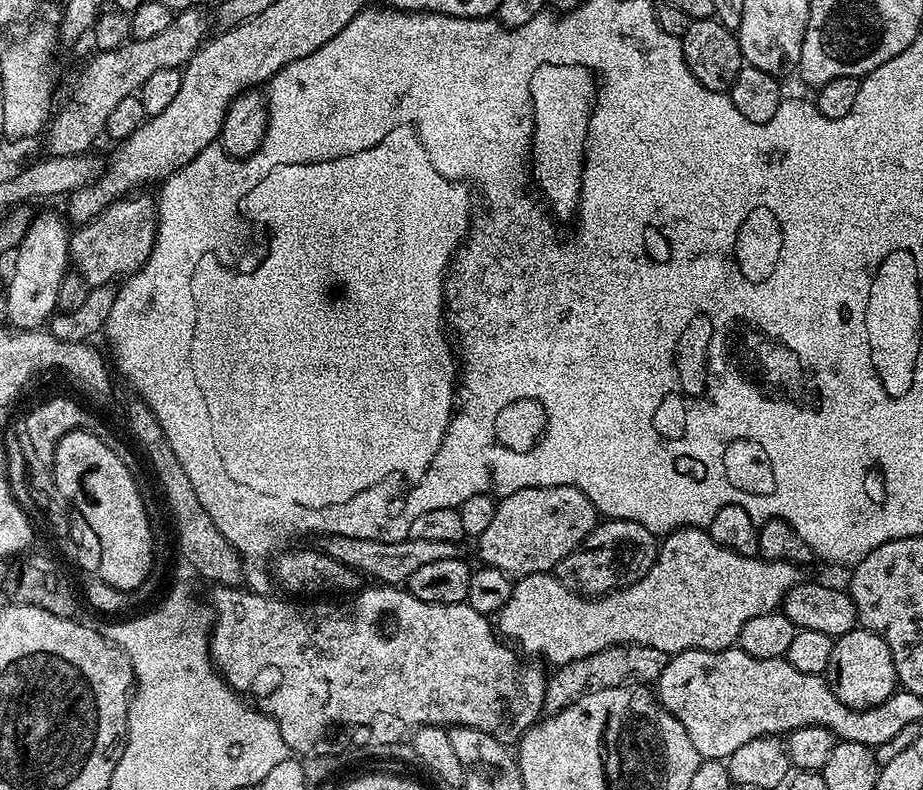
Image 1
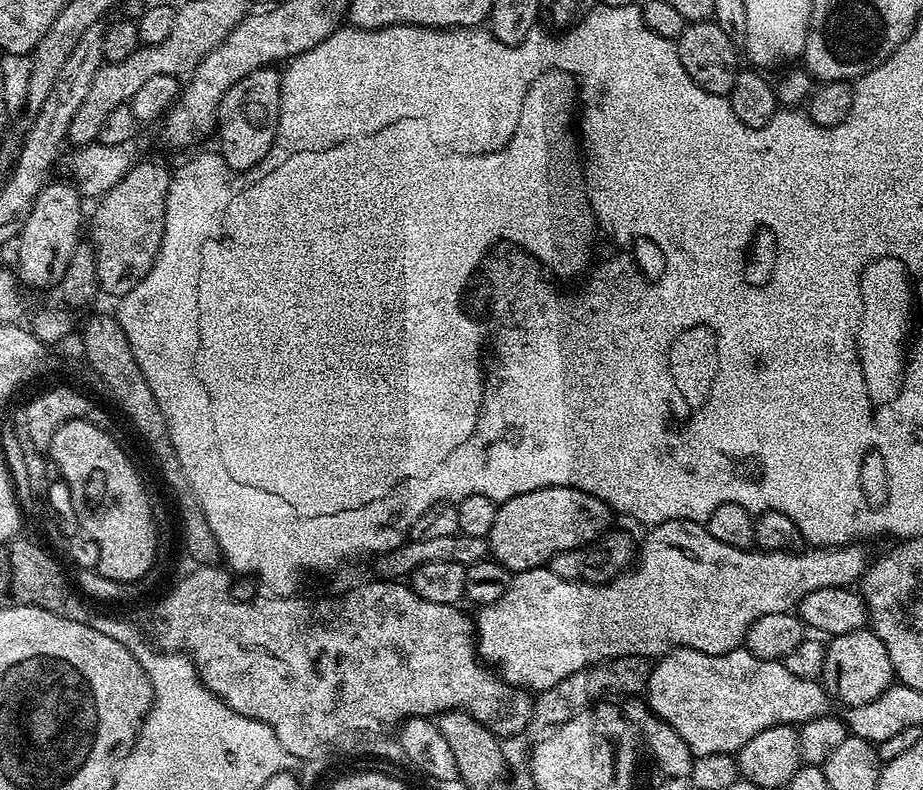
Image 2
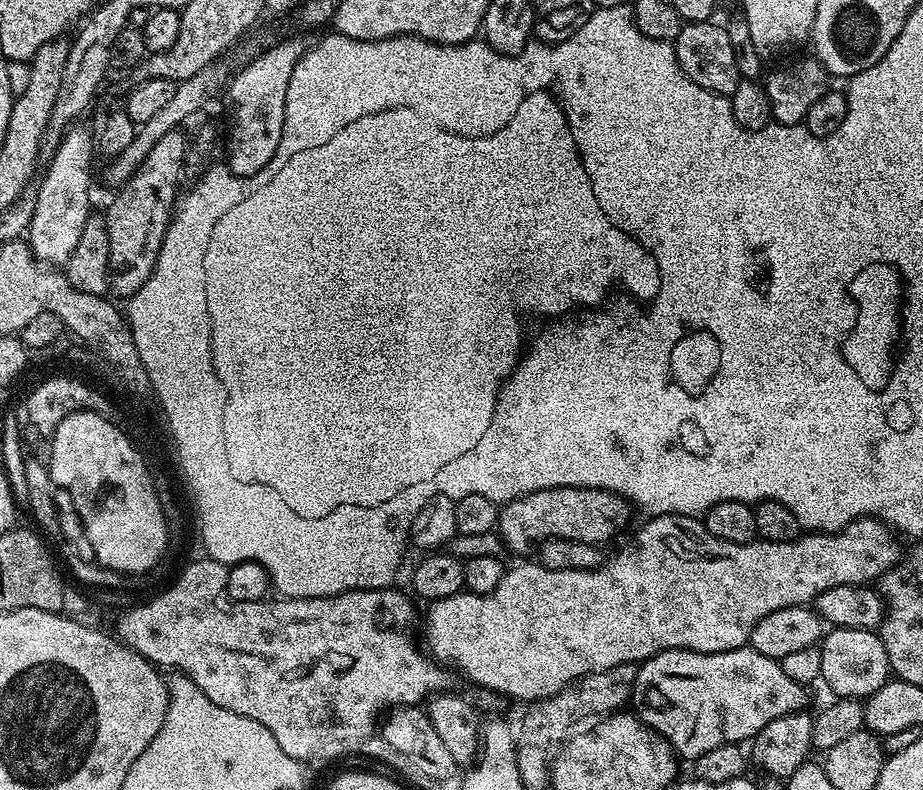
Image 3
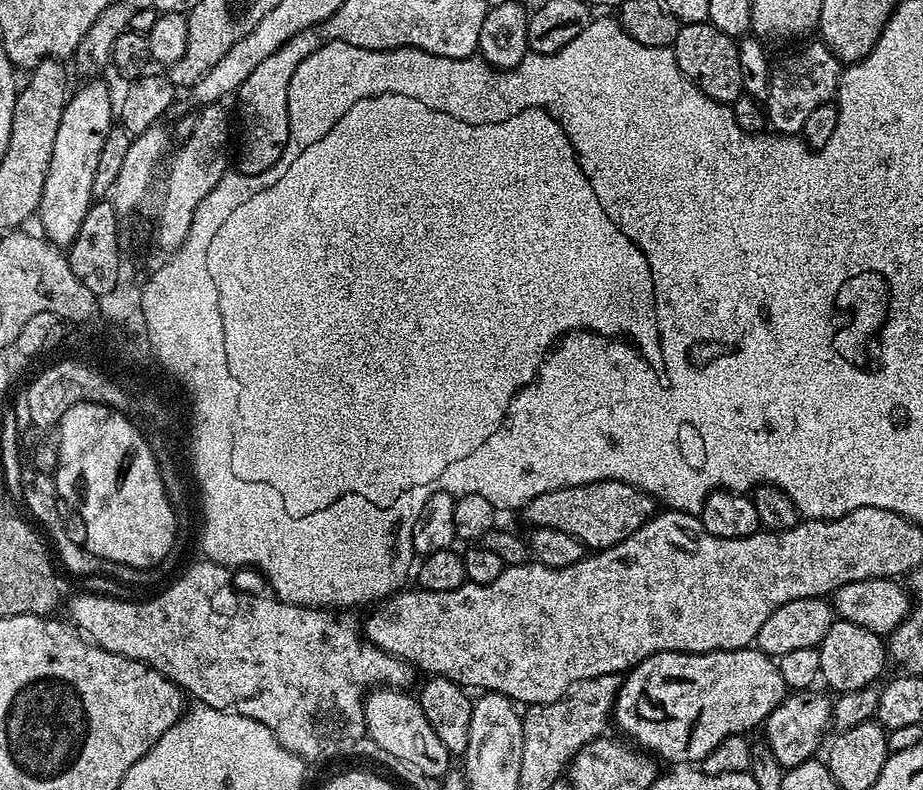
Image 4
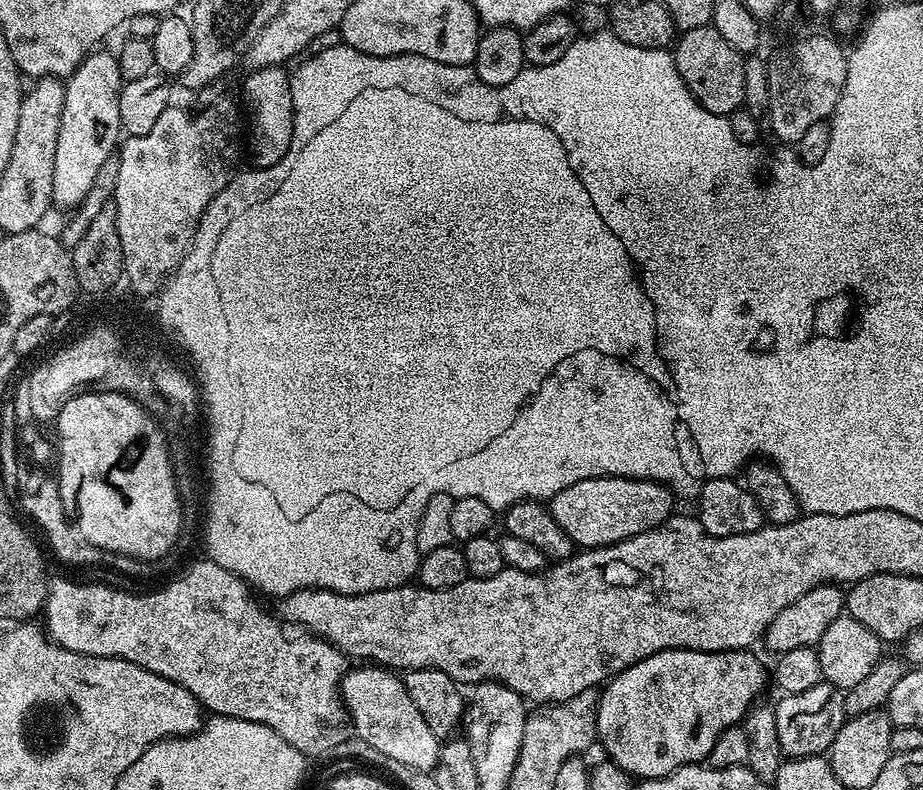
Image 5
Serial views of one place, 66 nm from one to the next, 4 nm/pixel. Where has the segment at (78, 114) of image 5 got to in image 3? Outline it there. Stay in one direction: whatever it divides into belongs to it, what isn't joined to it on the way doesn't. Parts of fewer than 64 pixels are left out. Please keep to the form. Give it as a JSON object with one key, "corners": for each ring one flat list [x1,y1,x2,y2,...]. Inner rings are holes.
{"corners":[[73,126,65,131,58,150,47,161,44,181,36,188,34,218,26,233,26,243,32,247,37,260,49,266,68,263,70,254,74,254,74,246,78,246,82,226,86,226,90,215,94,136,80,127]]}

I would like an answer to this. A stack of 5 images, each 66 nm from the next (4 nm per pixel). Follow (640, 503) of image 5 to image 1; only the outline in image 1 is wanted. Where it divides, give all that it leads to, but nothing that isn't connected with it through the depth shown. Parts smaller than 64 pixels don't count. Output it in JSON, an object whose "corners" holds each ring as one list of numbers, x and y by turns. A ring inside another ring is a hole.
{"corners":[[542,486,541,488,527,488,518,490,514,494,503,497,494,510,494,518,490,526,482,530,478,538,480,544,481,565,502,570,513,578,538,574,539,572,551,573,562,558,571,552,596,529,598,513,595,506,574,486]]}

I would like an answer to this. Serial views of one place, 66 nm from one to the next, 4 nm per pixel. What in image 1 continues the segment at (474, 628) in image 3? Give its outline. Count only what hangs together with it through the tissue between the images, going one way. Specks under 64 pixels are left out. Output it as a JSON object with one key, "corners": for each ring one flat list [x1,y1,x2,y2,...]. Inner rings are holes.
{"corners":[[678,528,659,541,654,566,641,580,628,588,609,592,607,596,581,596,579,592,562,586,555,575,547,572,519,577,512,585,510,602,506,602,506,606,502,606,498,613,498,632,521,653,529,652,524,654,541,661,549,660,552,666,581,660,590,654,611,648,613,644,640,644,644,648,654,648,669,654,695,648,721,652,739,641,742,626,746,626,750,618,775,612,783,605,784,596,795,584,801,583,800,572,801,569,794,564,765,560,760,556,734,554,734,550,718,546,718,542,714,542,714,538,710,538,705,529]]}

